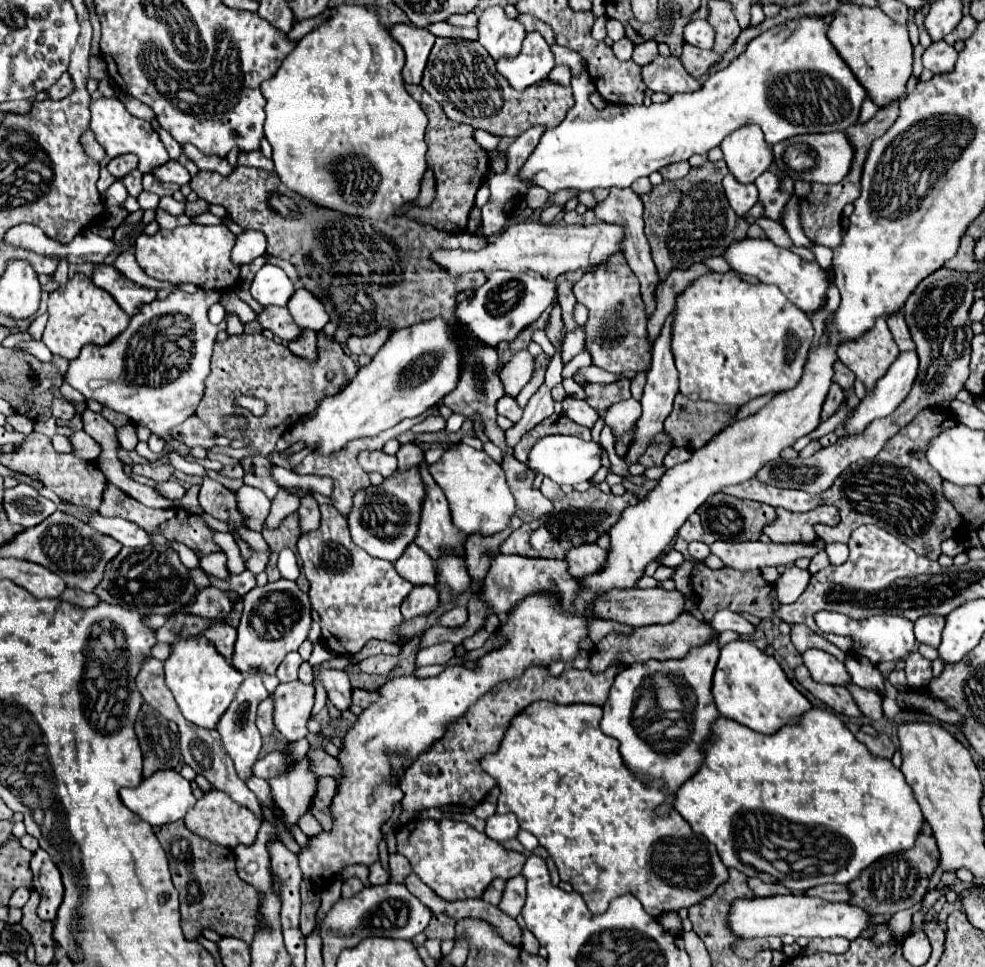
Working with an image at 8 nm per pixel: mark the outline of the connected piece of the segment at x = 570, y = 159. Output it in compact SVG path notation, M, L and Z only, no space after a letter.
M803 15L803 17L795 17L795 19L791 19L791 21L785 21L785 23L781 23L781 25L773 25L771 29L767 29L765 33L761 33L759 37L755 37L755 39L747 45L745 53L739 55L727 69L709 75L707 81L703 83L703 87L701 87L699 91L683 93L683 95L673 95L673 97L671 97L667 103L663 103L663 105L655 105L655 103L649 105L649 107L647 107L647 105L607 105L607 109L599 111L599 109L595 109L595 107L591 105L591 101L589 101L589 97L591 97L591 93L593 93L593 89L591 89L593 81L591 81L589 73L585 71L585 73L581 73L581 75L575 75L575 77L571 79L571 89L573 89L575 107L567 113L565 121L563 121L559 127L547 129L547 131L543 133L543 137L541 137L541 141L539 141L537 149L531 153L531 157L529 157L529 159L525 161L525 165L521 167L519 177L521 177L525 183L535 185L535 187L543 187L543 189L549 191L549 193L557 193L557 191L561 191L561 189L591 191L591 189L597 189L597 187L607 187L607 189L611 189L611 187L629 187L635 179L647 177L647 175L651 175L653 171L659 171L659 169L665 167L665 165L671 165L671 163L677 163L677 161L687 161L687 159L689 159L691 155L695 155L695 153L699 153L699 155L701 155L701 153L707 153L709 149L721 145L721 141L723 141L729 133L733 133L735 129L739 129L739 127L743 127L743 125L759 125L761 131L765 133L765 141L767 141L769 145L775 145L775 143L779 143L779 141L783 141L783 139L789 139L789 137L793 137L793 135L803 135L803 133L845 131L849 125L857 123L859 109L861 109L861 103L865 101L867 93L865 93L865 89L859 85L859 81L857 81L855 75L851 73L851 69L841 61L841 57L839 57L839 53L835 51L835 47L829 43L829 39L827 39L827 35L825 35L827 29L829 29L829 25L827 25L825 19L819 17L819 15Z

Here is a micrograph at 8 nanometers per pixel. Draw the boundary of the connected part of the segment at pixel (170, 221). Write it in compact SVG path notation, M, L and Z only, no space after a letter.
M157 209L157 217L155 217L155 221L159 223L159 229L175 229L175 227L190 224L192 218L187 215L177 215L177 217L173 217L173 215L165 213L163 209Z

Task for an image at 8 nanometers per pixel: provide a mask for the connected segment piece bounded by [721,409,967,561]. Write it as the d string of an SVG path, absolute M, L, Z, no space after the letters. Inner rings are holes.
M929 409L921 411L907 427L903 427L893 439L887 441L885 449L873 459L873 461L859 461L853 463L849 469L841 473L841 477L831 485L831 489L823 491L821 495L811 495L805 491L787 491L771 485L761 485L759 479L749 479L739 485L723 487L721 491L727 495L735 495L739 499L751 499L769 503L773 507L783 507L791 511L811 511L817 505L835 505L841 513L841 525L839 527L825 527L817 525L817 533L825 543L847 543L851 533L861 525L883 525L889 533L895 533L895 537L901 537L903 543L907 543L915 553L931 557L933 561L941 555L941 543L945 539L959 539L963 541L967 537L967 527L963 525L961 533L961 515L955 511L955 507L943 497L943 479L935 469L931 469L929 461L923 457L927 451L927 445L931 443L931 437L937 437L941 431L951 429L955 425L955 417L951 417L949 411L943 411L939 415L931 413ZM917 451L919 455L913 457L911 453Z

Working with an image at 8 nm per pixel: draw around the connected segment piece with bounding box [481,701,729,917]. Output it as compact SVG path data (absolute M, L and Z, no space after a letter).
M539 701L539 703L533 703L529 705L527 709L523 709L513 721L511 721L511 727L507 729L503 741L501 741L501 747L497 753L493 755L487 755L483 759L483 769L487 773L491 773L497 783L499 783L499 789L501 789L501 795L497 799L497 813L515 813L517 819L519 819L519 825L521 829L533 833L537 839L539 839L539 845L543 845L547 849L547 853L551 855L551 859L555 861L557 869L559 869L559 877L561 881L567 881L573 885L573 889L577 893L581 893L581 897L585 897L587 901L587 907L591 909L591 913L603 913L609 903L619 897L619 895L633 895L641 901L641 905L645 907L647 913L651 913L653 917L661 917L663 913L669 913L669 911L679 911L679 909L689 909L691 905L697 905L699 901L711 897L715 893L715 889L719 885L723 885L727 879L729 879L729 873L727 873L727 867L723 865L723 861L719 859L717 855L717 849L715 845L711 845L705 837L699 837L691 831L689 823L677 813L677 811L671 811L667 813L665 817L657 815L657 807L667 803L669 801L669 791L667 787L663 785L663 781L655 781L655 783L643 783L635 773L631 773L631 769L625 767L623 763L623 757L619 753L619 741L615 741L613 737L607 737L603 735L603 731L599 729L599 721L601 721L601 715L603 715L603 709L599 705L585 705L585 703L577 703L577 705L557 705L557 703L549 703L549 701Z

